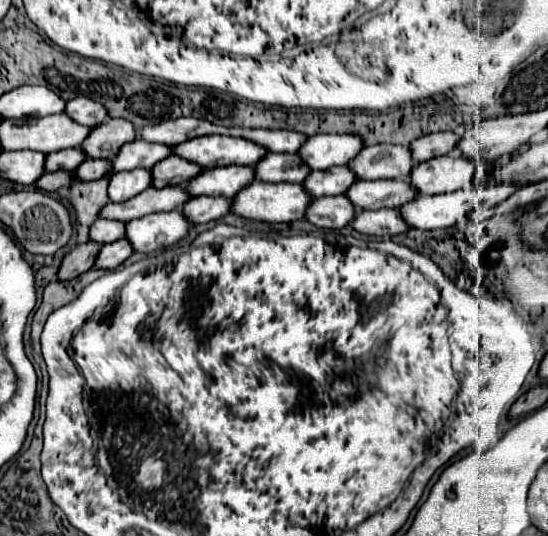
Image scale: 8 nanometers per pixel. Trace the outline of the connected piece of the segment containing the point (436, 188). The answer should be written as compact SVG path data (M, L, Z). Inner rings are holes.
M444 155L438 159L418 163L416 169L412 171L412 185L420 193L428 193L428 195L452 193L458 189L472 187L472 179L476 177L476 171L478 167L470 163L470 159Z

